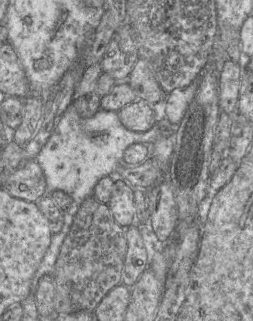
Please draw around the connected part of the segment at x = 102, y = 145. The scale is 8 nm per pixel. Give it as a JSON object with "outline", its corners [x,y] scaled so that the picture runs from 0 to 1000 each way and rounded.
{"outline":[[[648,312],[593,327],[609,327],[617,383],[577,411],[506,405],[478,383],[466,349],[455,346],[395,340],[368,364],[324,368],[285,321],[233,368],[202,427],[138,502],[170,530],[186,601],[206,604],[221,592],[253,595],[285,617],[285,639],[253,664],[241,723],[209,729],[202,760],[126,872],[115,919],[142,916],[150,882],[170,860],[213,854],[241,769],[277,723],[312,648],[344,617],[372,611],[372,586],[399,555],[451,545],[458,520],[486,508],[494,467],[534,445],[609,449],[632,424],[696,421],[704,389],[676,386],[660,371]]]}

